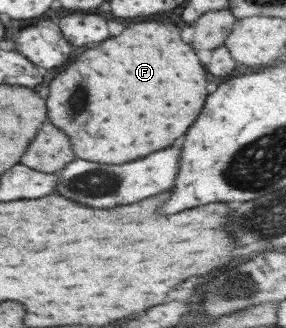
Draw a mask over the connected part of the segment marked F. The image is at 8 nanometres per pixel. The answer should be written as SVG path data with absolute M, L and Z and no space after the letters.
M149 21L149 23L135 23L135 25L129 25L123 33L119 33L115 39L105 39L101 41L97 47L93 49L87 49L79 55L79 61L75 59L73 63L69 63L61 73L57 73L51 81L49 81L49 93L45 97L45 109L47 109L47 121L57 127L59 131L63 131L71 143L71 151L77 159L89 159L93 163L127 163L127 161L133 161L133 159L139 159L139 157L145 157L153 151L159 151L159 149L165 149L169 147L177 137L181 137L187 127L195 121L195 117L199 115L201 107L203 107L203 101L205 101L205 73L203 73L203 67L201 63L197 61L193 49L185 43L179 41L179 29L173 27L173 25L161 25L157 21Z

